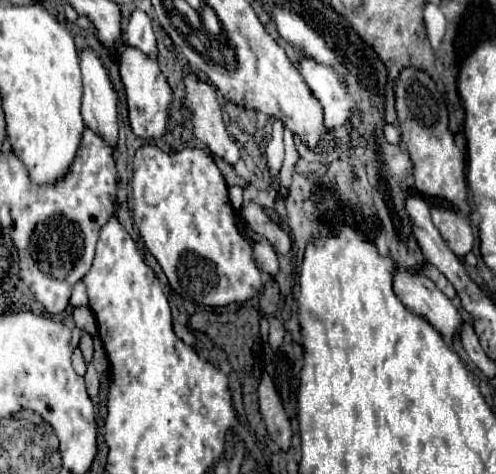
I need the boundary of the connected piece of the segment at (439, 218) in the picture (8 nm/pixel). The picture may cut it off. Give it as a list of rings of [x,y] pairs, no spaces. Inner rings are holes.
[[[431,207],[431,217],[435,227],[439,229],[441,237],[445,239],[447,247],[457,255],[463,257],[471,251],[473,247],[473,231],[467,219],[463,219],[459,213],[441,209],[441,207]]]

